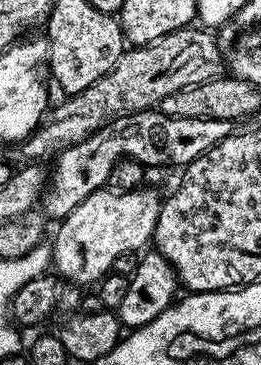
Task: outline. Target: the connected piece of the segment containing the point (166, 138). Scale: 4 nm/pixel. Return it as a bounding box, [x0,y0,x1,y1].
[42,109,234,220]

